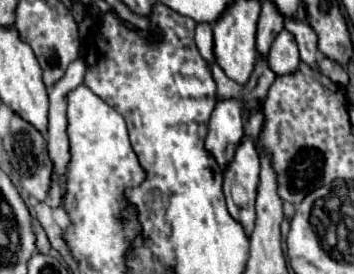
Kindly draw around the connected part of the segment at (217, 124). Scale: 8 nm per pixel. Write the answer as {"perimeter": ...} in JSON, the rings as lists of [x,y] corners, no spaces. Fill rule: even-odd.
{"perimeter":[[[217,101],[211,119],[209,119],[209,135],[205,139],[207,151],[217,159],[221,169],[233,157],[235,145],[243,139],[243,115],[239,113],[239,101]]]}

